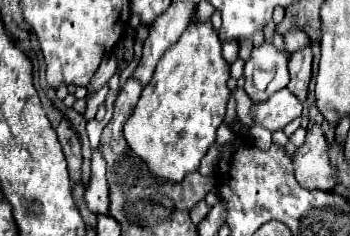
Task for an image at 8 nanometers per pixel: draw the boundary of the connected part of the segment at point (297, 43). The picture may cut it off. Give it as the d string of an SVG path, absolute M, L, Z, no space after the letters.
M294 29L294 31L286 33L286 51L288 53L300 51L304 47L310 47L310 43L312 43L310 37L304 31L300 31L300 29Z

